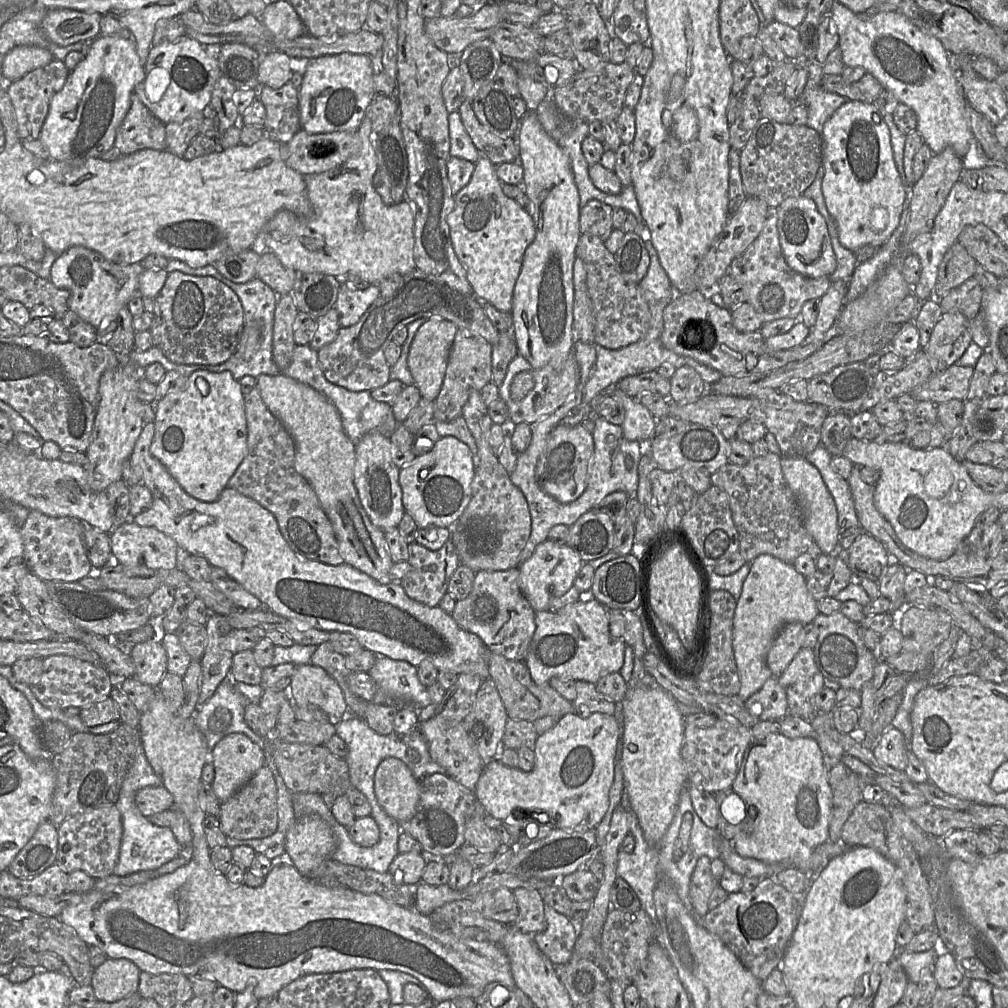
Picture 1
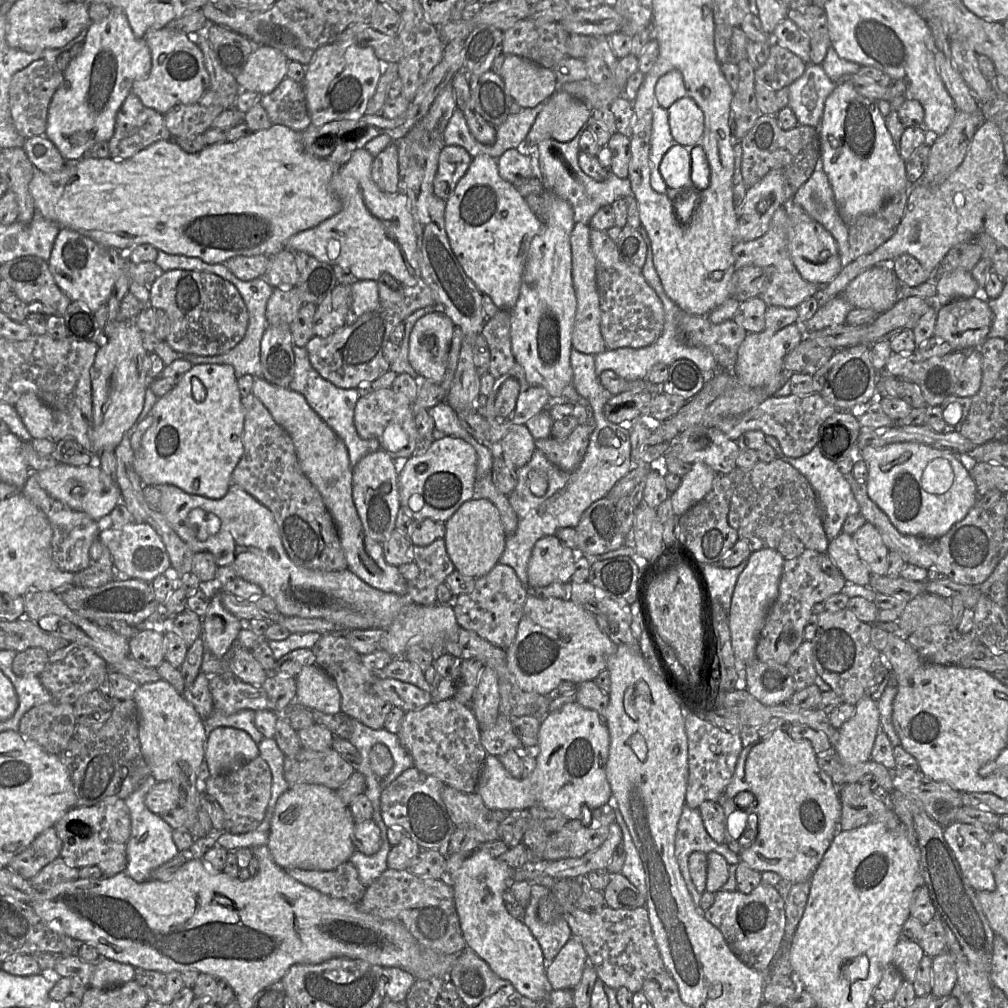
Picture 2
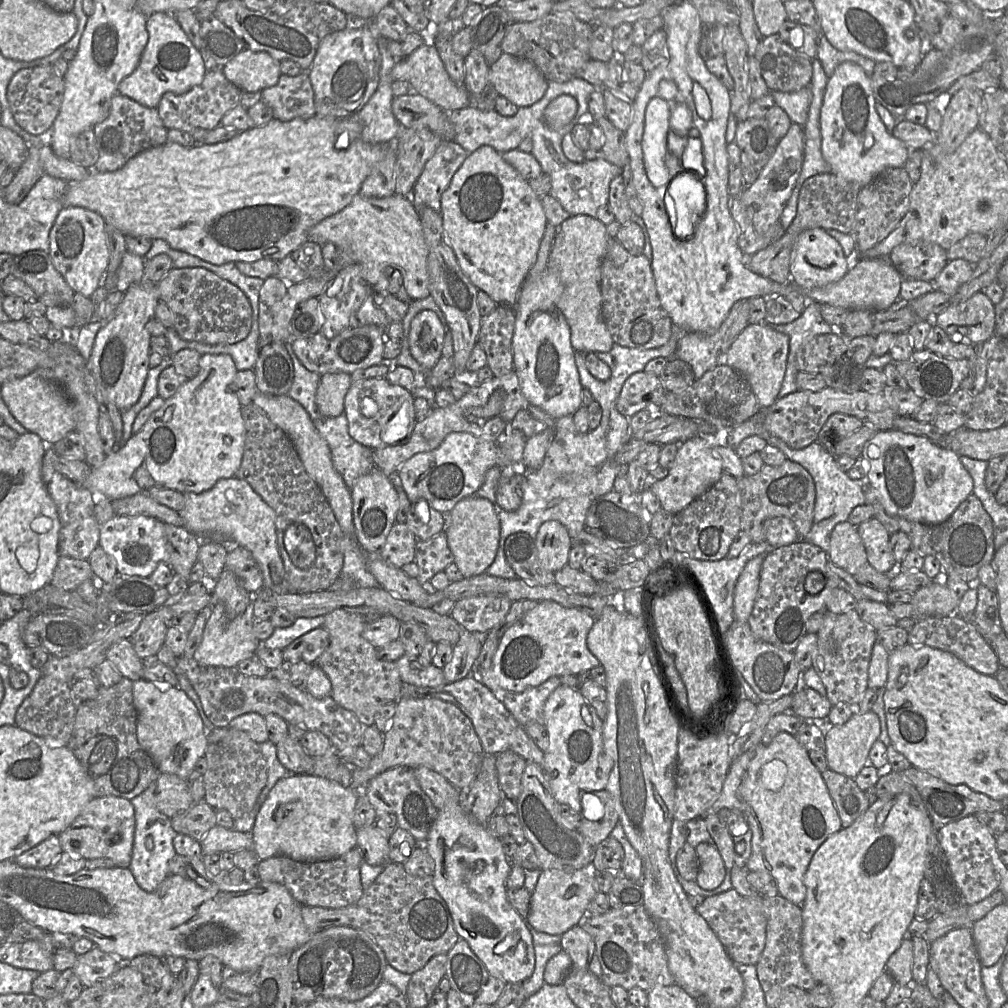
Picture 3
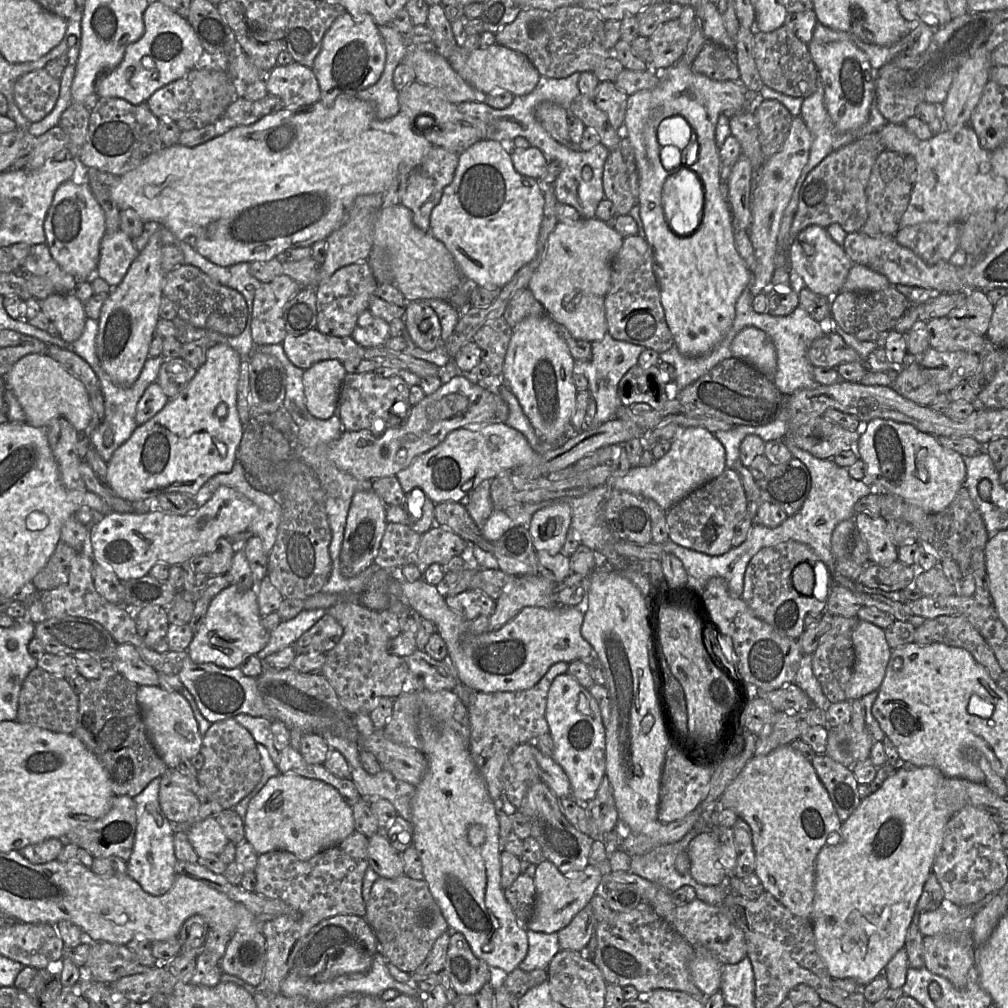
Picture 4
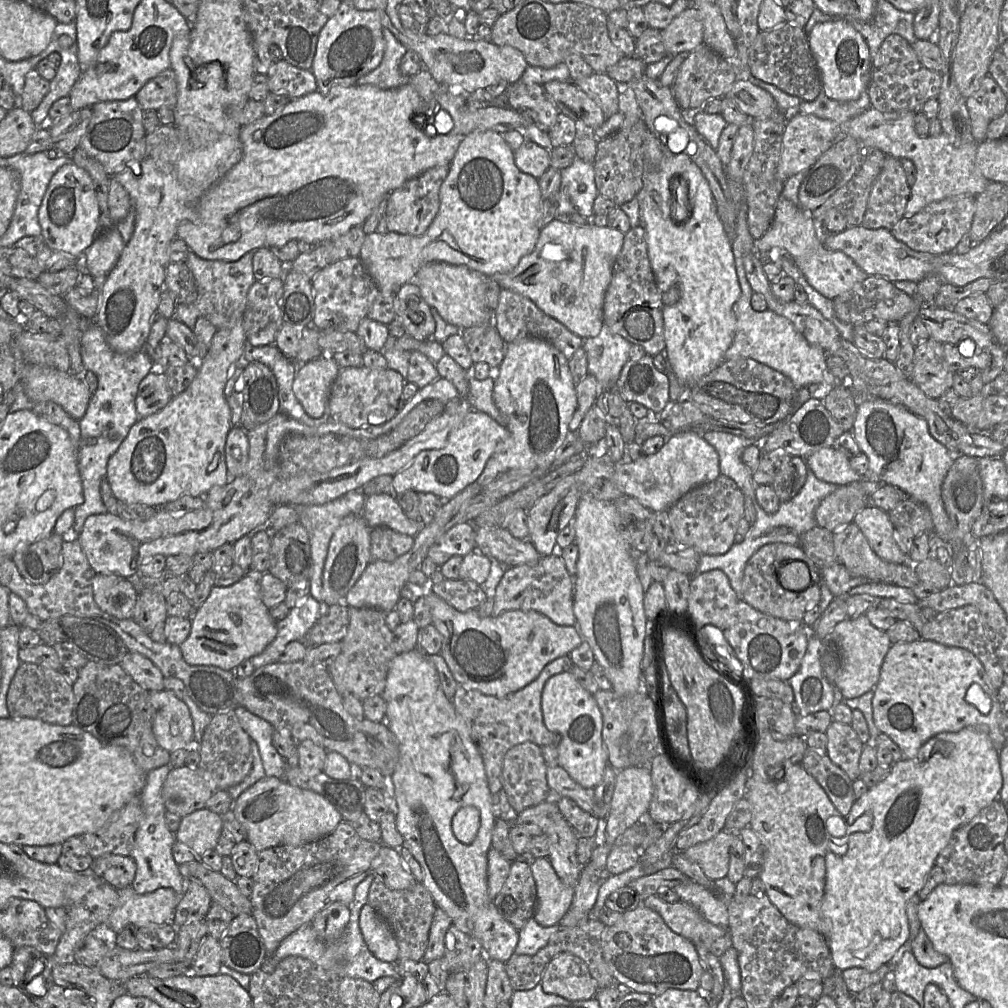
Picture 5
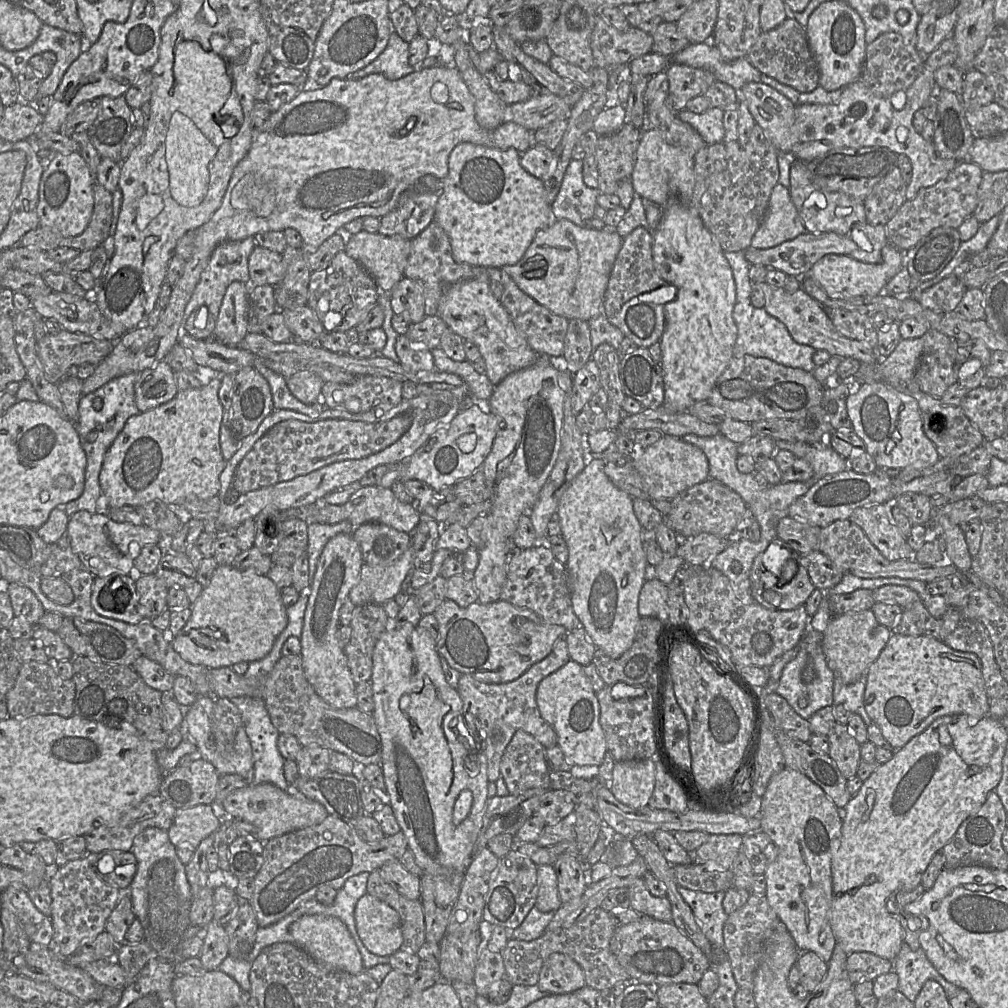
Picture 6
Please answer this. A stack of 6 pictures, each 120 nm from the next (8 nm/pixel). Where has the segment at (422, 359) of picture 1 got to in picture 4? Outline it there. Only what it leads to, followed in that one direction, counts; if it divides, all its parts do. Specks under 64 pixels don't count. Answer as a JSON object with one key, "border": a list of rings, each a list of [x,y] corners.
{"border":[[[408,301],[403,322],[413,343],[422,350],[432,351],[443,344],[438,316],[426,304]]]}

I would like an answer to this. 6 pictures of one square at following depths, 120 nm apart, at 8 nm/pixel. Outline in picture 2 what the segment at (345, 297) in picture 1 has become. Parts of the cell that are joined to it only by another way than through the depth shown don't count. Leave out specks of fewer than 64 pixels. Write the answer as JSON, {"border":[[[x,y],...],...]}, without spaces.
{"border":[[[360,280],[351,285],[351,301],[346,324],[354,324],[366,312],[374,311],[380,306],[378,283],[373,280]]]}

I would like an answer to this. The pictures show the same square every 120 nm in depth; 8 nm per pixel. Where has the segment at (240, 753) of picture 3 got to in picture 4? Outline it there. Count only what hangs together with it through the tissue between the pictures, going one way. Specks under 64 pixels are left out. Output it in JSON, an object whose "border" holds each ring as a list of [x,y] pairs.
{"border":[[[234,718],[213,723],[203,737],[200,754],[204,757],[204,765],[198,772],[198,781],[202,786],[207,801],[217,802],[224,810],[234,807],[245,798],[260,781],[263,769],[256,742],[249,731],[238,724]]]}

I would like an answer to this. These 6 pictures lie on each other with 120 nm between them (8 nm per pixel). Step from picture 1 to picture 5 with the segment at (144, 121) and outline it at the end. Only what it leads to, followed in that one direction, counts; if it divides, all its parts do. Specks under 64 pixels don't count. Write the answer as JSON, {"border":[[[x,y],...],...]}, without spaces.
{"border":[[[135,97],[96,103],[88,128],[78,148],[97,160],[109,176],[131,168],[136,176],[141,174],[141,161],[146,157],[146,135],[143,125],[143,109]]]}

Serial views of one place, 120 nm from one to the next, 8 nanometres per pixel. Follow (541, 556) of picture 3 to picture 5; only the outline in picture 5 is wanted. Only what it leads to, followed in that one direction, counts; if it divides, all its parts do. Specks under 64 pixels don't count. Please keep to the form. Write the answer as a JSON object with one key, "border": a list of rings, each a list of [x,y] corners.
{"border":[[[572,474],[528,509],[529,539],[542,556],[558,553],[557,536],[573,521],[579,499],[580,492]]]}

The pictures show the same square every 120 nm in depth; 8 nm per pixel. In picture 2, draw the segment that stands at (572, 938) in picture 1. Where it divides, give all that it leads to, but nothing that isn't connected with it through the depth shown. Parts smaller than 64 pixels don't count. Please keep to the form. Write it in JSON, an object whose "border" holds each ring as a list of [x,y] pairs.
{"border":[[[531,884],[530,901],[525,908],[523,923],[537,939],[542,949],[544,960],[551,962],[573,934],[563,916],[557,918],[552,923],[543,923],[538,918],[537,910],[539,902],[549,892],[550,889],[543,885]]]}

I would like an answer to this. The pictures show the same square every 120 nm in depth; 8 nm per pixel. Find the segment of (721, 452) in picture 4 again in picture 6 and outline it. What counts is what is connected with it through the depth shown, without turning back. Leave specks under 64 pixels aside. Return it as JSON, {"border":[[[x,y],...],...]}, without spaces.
{"border":[[[663,435],[659,441],[644,451],[637,451],[636,455],[631,456],[649,495],[656,500],[671,501],[684,490],[709,479],[709,463],[705,453],[681,438]]]}

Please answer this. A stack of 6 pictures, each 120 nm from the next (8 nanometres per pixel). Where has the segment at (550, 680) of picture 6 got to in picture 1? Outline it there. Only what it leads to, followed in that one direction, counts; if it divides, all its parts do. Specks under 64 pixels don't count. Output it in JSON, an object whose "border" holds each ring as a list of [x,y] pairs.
{"border":[[[575,711],[565,714],[550,730],[538,735],[534,747],[535,766],[531,771],[508,767],[498,758],[486,763],[474,790],[476,799],[487,814],[502,821],[510,821],[511,815],[519,810],[535,814],[534,819],[539,823],[551,822],[555,828],[567,831],[596,829],[609,807],[619,738],[620,724],[614,715],[596,712],[582,718]]]}

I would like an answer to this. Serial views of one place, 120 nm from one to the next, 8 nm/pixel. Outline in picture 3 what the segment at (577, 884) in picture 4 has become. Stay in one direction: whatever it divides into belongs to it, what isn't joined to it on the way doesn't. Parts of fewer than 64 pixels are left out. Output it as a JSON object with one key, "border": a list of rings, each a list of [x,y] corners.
{"border":[[[591,868],[565,872],[542,870],[531,896],[528,923],[537,931],[562,935],[587,916],[587,908],[597,890]]]}

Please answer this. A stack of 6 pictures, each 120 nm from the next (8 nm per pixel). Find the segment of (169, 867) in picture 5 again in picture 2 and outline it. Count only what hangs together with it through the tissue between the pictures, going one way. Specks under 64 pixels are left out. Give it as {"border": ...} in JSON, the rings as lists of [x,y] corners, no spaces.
{"border":[[[150,775],[145,782],[125,799],[131,819],[131,833],[126,847],[127,864],[124,872],[136,882],[149,880],[151,872],[179,854],[173,841],[173,829],[145,805],[145,797],[157,783]]]}

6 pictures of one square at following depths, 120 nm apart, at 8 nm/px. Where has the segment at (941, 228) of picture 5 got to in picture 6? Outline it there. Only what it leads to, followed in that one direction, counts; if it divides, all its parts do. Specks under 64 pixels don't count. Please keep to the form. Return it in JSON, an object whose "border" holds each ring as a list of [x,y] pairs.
{"border":[[[964,159],[935,185],[920,189],[915,198],[906,200],[885,225],[889,243],[906,252],[937,227],[947,226],[958,229],[976,209],[983,172],[976,163]]]}

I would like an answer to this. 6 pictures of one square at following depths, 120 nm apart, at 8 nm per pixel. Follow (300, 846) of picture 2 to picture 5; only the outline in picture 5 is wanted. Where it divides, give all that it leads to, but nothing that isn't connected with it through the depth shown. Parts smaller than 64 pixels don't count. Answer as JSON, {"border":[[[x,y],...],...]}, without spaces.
{"border":[[[267,776],[245,790],[234,802],[232,811],[245,827],[247,841],[257,852],[279,845],[300,846],[316,841],[332,833],[343,820],[339,811],[322,795],[293,786],[283,778]]]}

